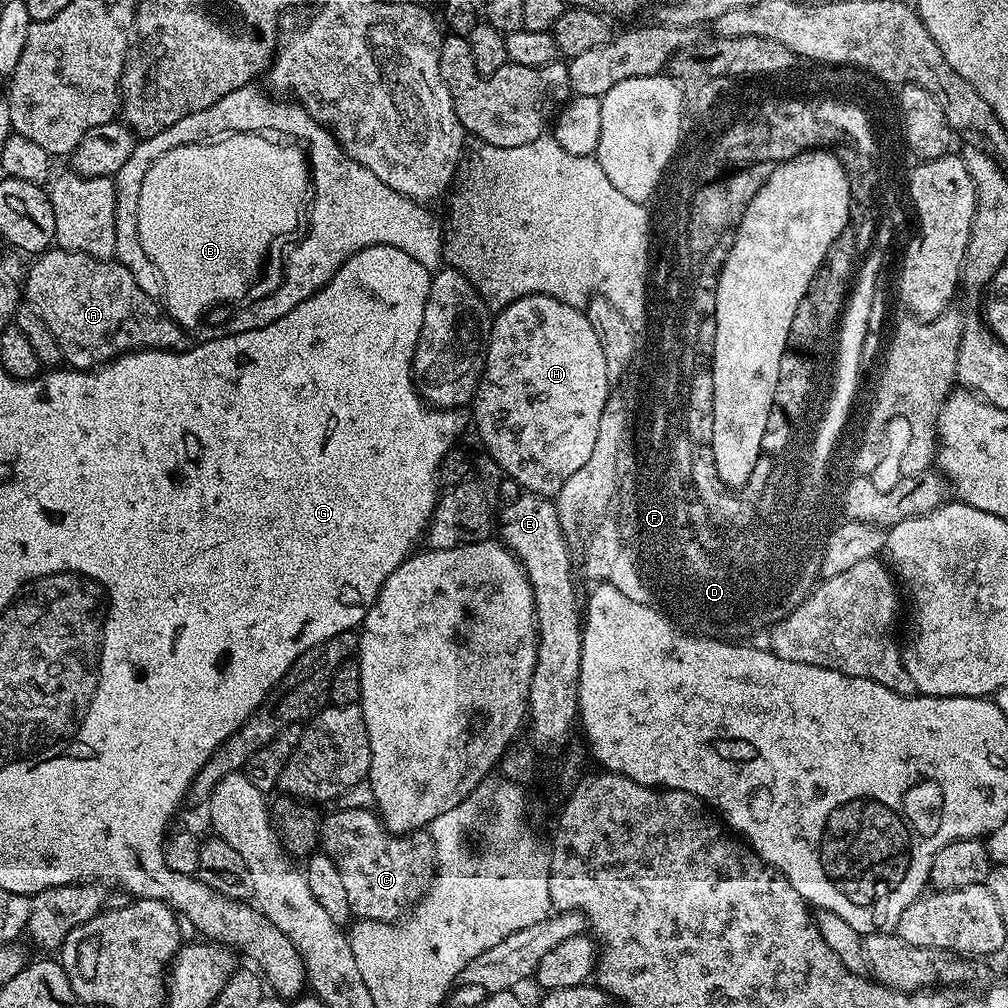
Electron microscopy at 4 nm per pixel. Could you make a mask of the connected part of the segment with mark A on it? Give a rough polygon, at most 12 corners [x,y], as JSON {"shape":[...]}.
{"shape":[[59,246],[22,280],[72,370],[185,329],[115,259]]}

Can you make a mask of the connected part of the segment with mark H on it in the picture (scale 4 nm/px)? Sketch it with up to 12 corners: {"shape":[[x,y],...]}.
{"shape":[[495,313],[470,404],[497,469],[555,497],[610,395],[587,315]]}

